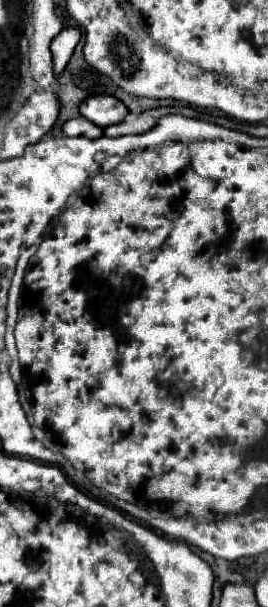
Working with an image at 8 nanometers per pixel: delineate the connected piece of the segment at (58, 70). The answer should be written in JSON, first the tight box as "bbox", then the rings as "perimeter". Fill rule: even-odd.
{"bbox":[51,27,81,77],"perimeter":[[[67,27],[63,29],[53,41],[51,41],[51,53],[53,53],[53,65],[55,65],[55,75],[59,77],[69,63],[77,43],[81,39],[81,33],[77,27]]]}

